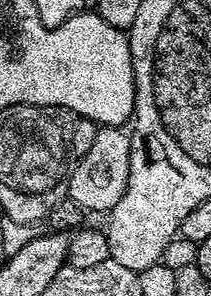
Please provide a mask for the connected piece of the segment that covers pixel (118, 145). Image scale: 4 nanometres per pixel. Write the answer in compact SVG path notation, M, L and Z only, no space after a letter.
M100 126L94 136L90 152L82 156L71 167L68 176L68 197L85 212L104 210L111 212L122 200L130 180L130 152L132 151L132 134L118 126Z

